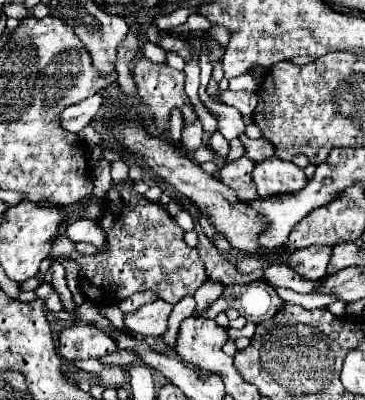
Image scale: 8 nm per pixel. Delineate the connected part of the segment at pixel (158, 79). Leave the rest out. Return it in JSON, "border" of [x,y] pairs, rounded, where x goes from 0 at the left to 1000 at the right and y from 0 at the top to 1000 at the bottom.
{"border":[[[378,145],[362,195],[378,210],[384,255],[416,280],[422,315],[438,330],[460,330],[466,280],[521,260],[504,230],[504,180],[488,180],[460,160],[422,160],[405,145]]]}

